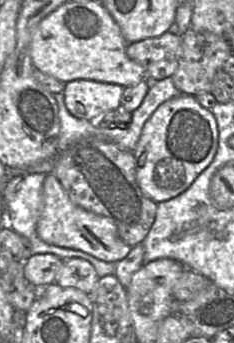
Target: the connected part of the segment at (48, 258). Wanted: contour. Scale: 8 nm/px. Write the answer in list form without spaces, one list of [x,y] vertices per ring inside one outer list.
[[[50,253],[30,255],[23,263],[24,276],[34,287],[47,286],[55,283],[63,262],[63,259]]]

